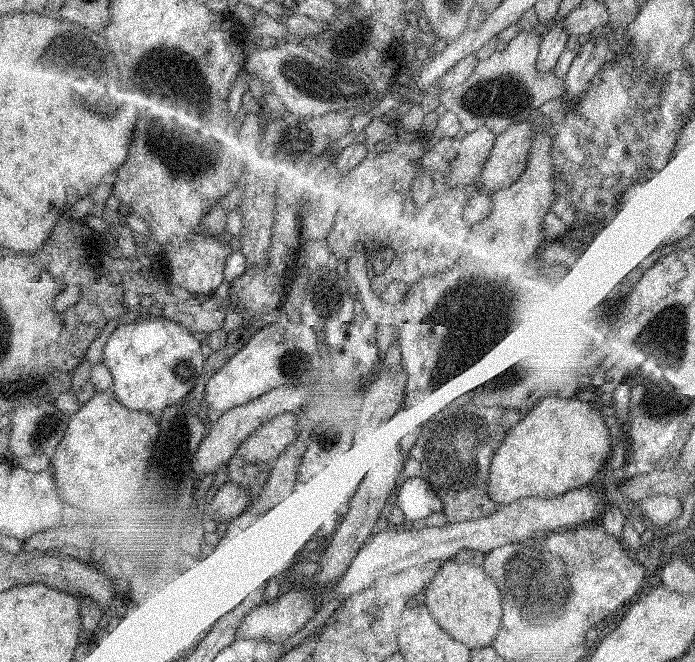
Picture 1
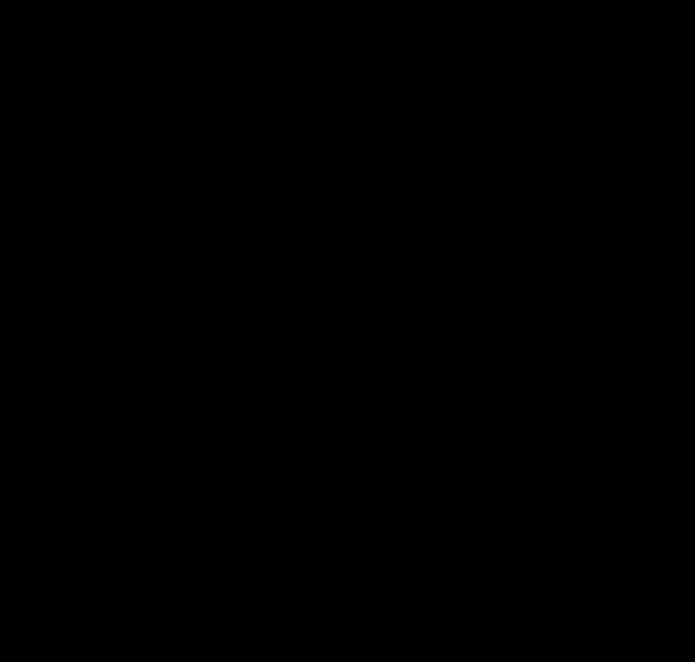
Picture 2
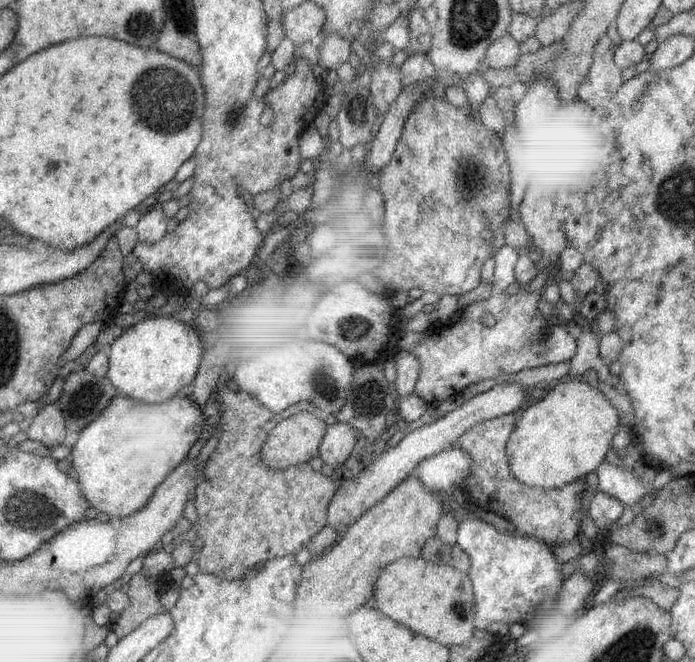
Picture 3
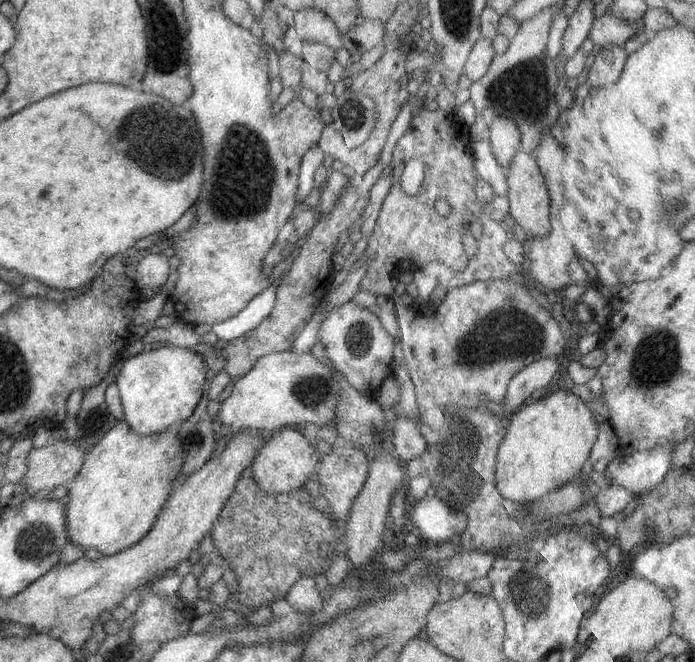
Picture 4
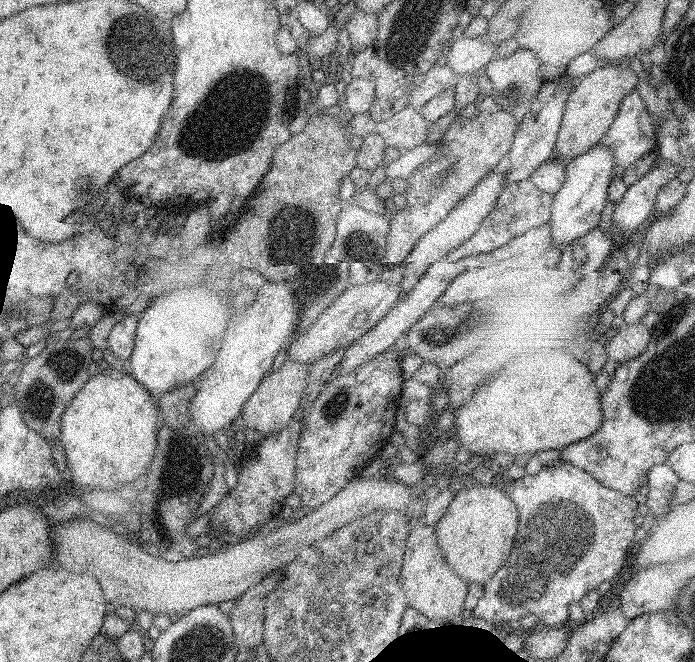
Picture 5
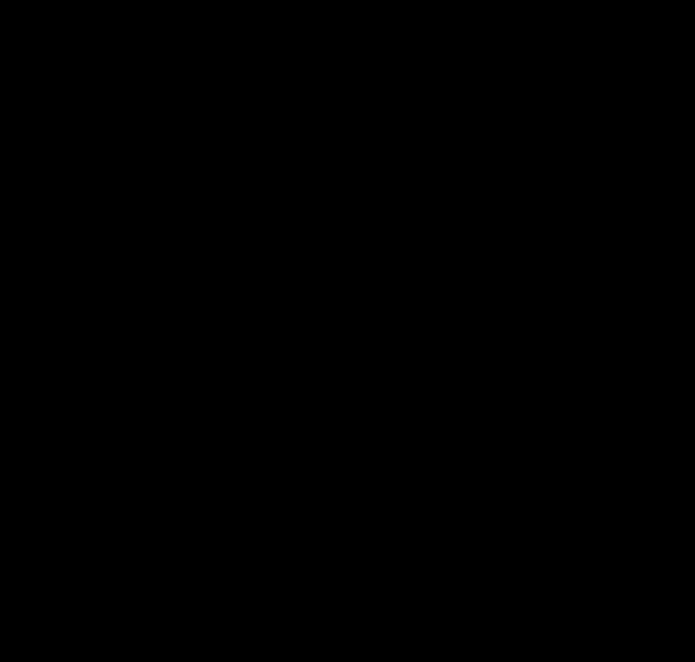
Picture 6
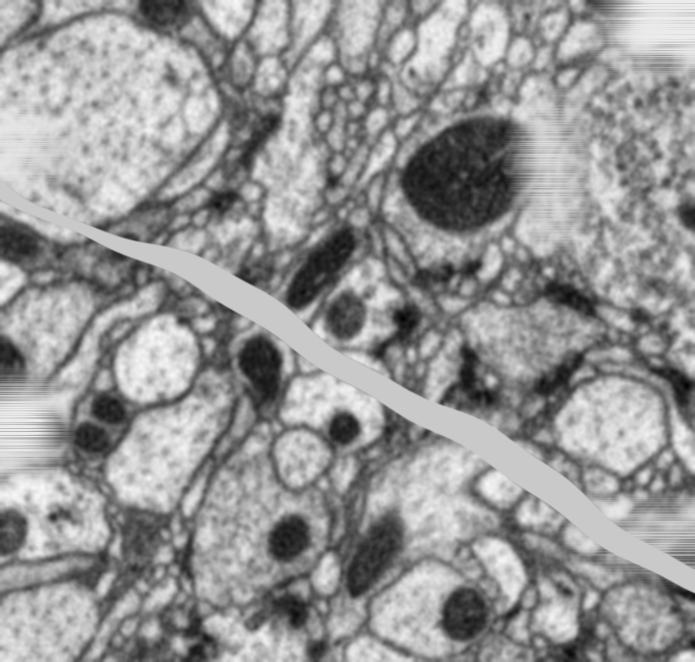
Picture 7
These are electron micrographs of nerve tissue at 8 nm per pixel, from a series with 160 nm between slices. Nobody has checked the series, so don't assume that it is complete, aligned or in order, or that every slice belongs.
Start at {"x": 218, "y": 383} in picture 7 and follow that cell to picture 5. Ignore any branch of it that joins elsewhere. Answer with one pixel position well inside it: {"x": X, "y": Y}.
{"x": 110, "y": 432}

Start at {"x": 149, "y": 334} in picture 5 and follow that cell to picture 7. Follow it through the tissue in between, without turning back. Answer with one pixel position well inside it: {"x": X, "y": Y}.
{"x": 156, "y": 365}

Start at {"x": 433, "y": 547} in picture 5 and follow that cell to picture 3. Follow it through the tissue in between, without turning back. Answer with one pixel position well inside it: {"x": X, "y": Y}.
{"x": 397, "y": 657}

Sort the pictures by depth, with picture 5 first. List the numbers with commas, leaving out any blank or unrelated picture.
5, 1, 4, 3, 7

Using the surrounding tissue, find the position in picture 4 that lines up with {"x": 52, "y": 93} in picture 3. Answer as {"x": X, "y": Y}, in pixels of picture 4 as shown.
{"x": 50, "y": 136}

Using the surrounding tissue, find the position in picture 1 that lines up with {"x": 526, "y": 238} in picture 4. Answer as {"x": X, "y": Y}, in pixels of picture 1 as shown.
{"x": 488, "y": 205}

